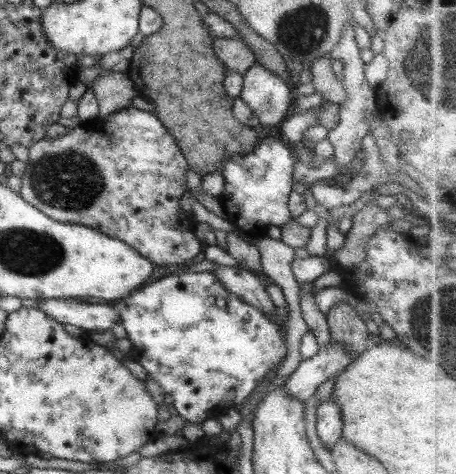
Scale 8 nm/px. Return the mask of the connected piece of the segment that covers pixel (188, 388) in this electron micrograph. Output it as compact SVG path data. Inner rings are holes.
M209 271L196 273L179 272L179 274L173 274L173 276L160 277L156 281L139 289L139 292L135 292L135 294L131 294L131 296L127 296L127 298L117 299L111 306L119 312L118 318L120 319L121 326L125 329L125 338L131 340L131 344L133 344L133 348L135 348L135 354L139 356L137 362L139 362L143 370L145 370L146 377L154 380L162 388L164 394L171 396L170 406L173 407L173 410L175 410L182 419L185 419L185 421L189 423L200 424L210 415L215 416L230 407L238 408L241 406L241 402L258 386L261 380L263 380L263 376L285 356L285 340L281 335L281 325L287 319L289 312L288 307L275 307L275 312L280 321L277 323L275 320L271 320L271 317L274 316L265 316L265 314L259 312L257 308L245 304L245 301L239 300L235 294L231 294L225 290L225 287L221 286L219 281L217 281L217 277Z

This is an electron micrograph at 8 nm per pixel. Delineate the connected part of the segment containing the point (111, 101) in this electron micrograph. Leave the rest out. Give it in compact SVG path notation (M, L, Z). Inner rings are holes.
M128 72L101 73L92 82L92 92L98 103L97 120L105 120L111 114L130 106L132 98L137 96Z

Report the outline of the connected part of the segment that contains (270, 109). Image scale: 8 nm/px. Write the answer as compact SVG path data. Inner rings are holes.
M256 63L243 72L238 98L257 116L262 131L279 126L291 107L286 81Z

